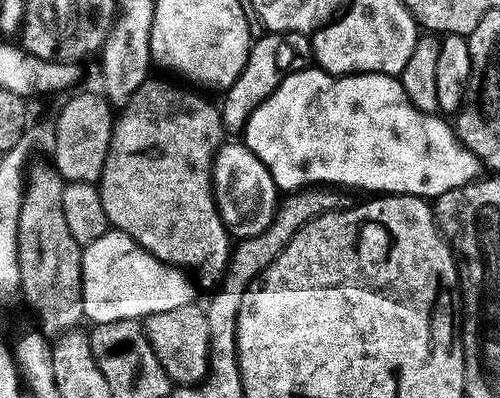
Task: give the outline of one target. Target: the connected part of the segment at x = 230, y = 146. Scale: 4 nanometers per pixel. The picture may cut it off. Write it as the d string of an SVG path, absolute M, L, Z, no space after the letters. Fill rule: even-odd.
M231 139L220 146L211 177L215 205L232 238L256 237L271 226L281 200L280 190L276 189L273 175L269 175L265 163L261 163L261 159L257 159L242 140Z

